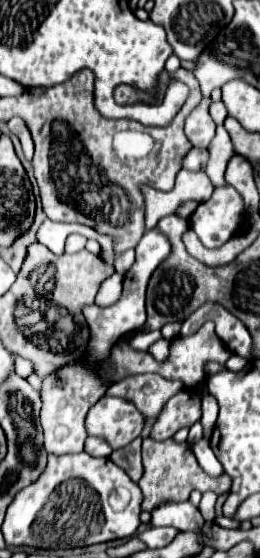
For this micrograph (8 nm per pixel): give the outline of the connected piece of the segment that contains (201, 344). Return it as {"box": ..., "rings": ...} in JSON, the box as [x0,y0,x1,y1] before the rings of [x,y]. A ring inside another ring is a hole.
{"box":[150,325,228,389],"rings":[[[204,325],[192,337],[176,337],[170,343],[168,361],[160,363],[152,357],[150,373],[160,373],[166,379],[178,379],[188,389],[196,389],[206,379],[204,363],[206,361],[226,363],[226,359],[228,351],[224,343],[218,339],[214,331],[210,331],[210,325]]]}

